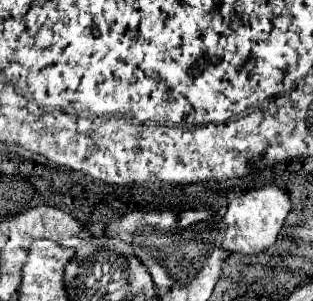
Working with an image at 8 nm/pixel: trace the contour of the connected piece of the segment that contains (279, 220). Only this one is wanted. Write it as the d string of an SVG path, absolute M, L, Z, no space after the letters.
M276 185L248 189L240 193L240 197L230 201L228 211L224 215L224 221L228 225L226 237L222 243L224 249L236 251L242 255L254 255L254 253L266 251L270 245L274 245L288 211L290 211L290 195Z

